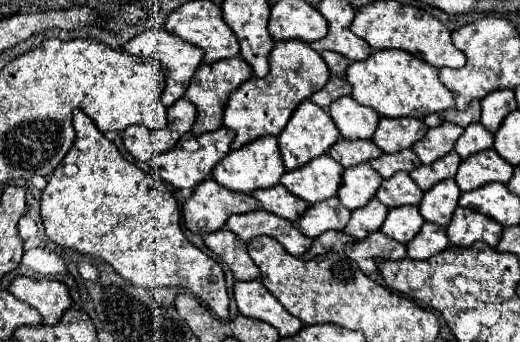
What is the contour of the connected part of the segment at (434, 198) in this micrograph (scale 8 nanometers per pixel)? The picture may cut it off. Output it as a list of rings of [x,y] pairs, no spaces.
[[[455,179],[439,181],[439,185],[431,187],[423,195],[419,211],[425,217],[425,221],[437,223],[437,225],[449,225],[451,215],[459,203],[459,195],[461,195],[461,191],[459,191]]]

